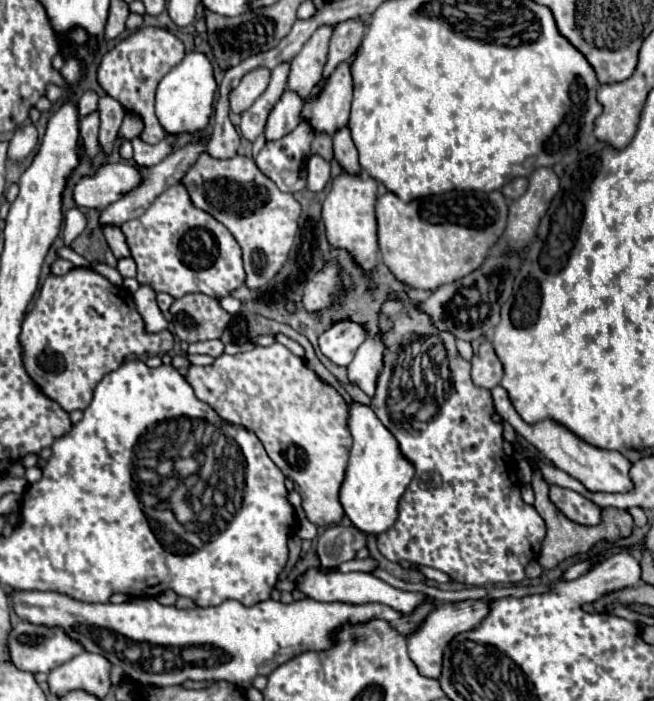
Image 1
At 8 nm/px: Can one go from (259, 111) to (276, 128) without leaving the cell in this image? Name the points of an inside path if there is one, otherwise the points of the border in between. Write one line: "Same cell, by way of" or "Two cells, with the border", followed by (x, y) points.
Two cells, with the border (264, 133), (265, 125), (267, 119), (269, 118), (269, 113), (277, 104), (277, 101), (281, 99), (281, 95), (283, 95), (287, 87)

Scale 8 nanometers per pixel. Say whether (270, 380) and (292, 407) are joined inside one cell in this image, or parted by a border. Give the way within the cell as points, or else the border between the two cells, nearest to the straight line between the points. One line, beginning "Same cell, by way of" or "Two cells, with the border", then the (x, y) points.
Same cell, by way of (286, 389), (288, 410)

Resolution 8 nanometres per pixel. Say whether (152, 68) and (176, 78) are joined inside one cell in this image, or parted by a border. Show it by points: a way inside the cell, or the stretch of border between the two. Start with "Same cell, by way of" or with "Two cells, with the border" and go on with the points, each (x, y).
Two cells, with the border (166, 133), (165, 128), (162, 128), (156, 116), (155, 93), (159, 81), (183, 60), (185, 53)

